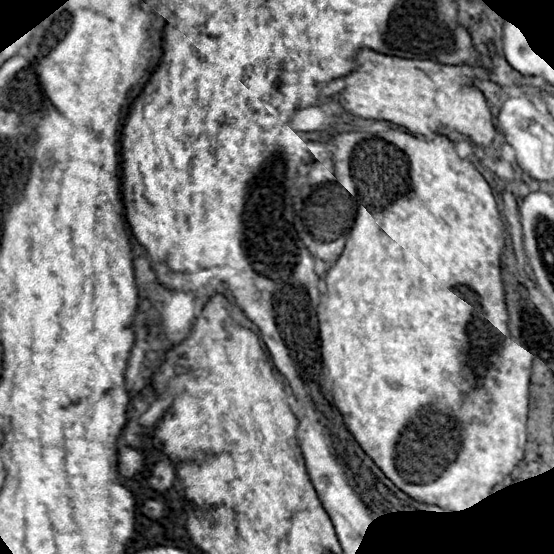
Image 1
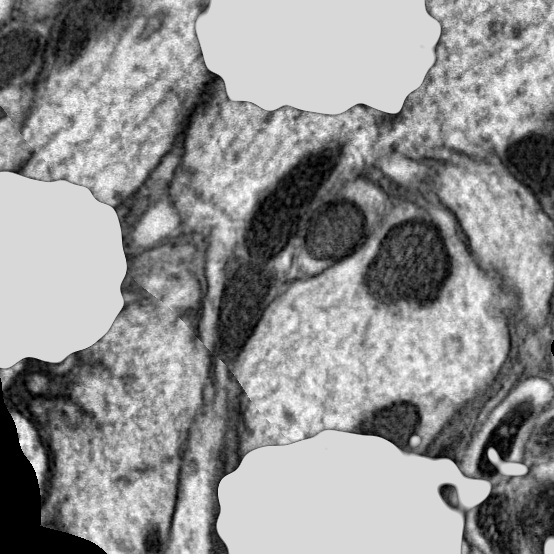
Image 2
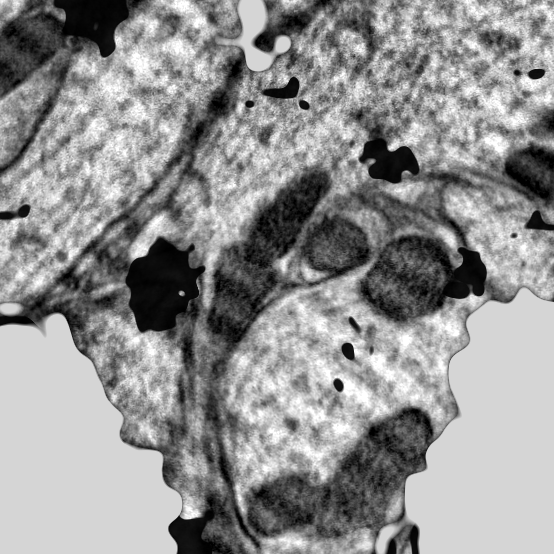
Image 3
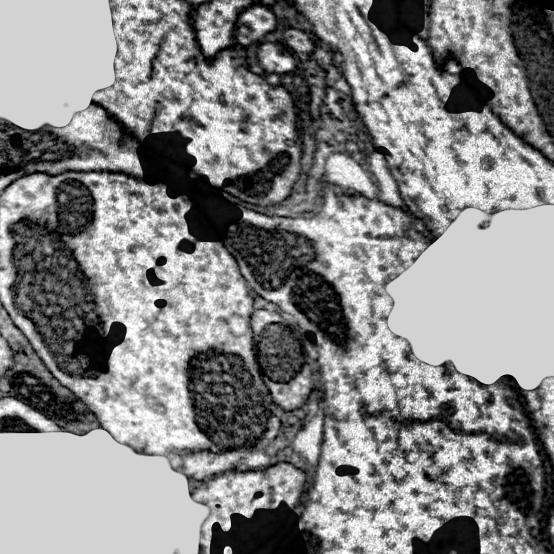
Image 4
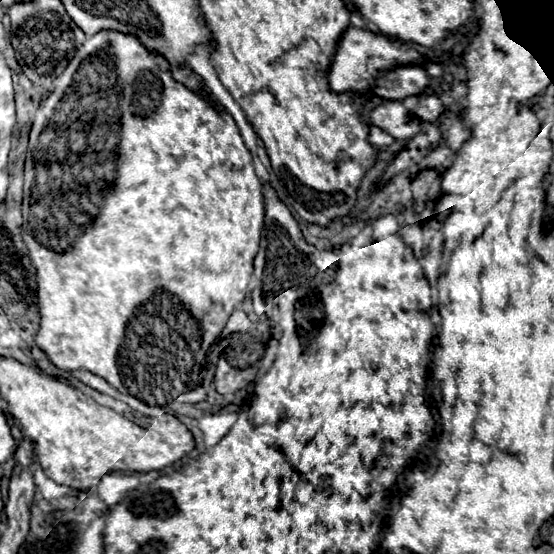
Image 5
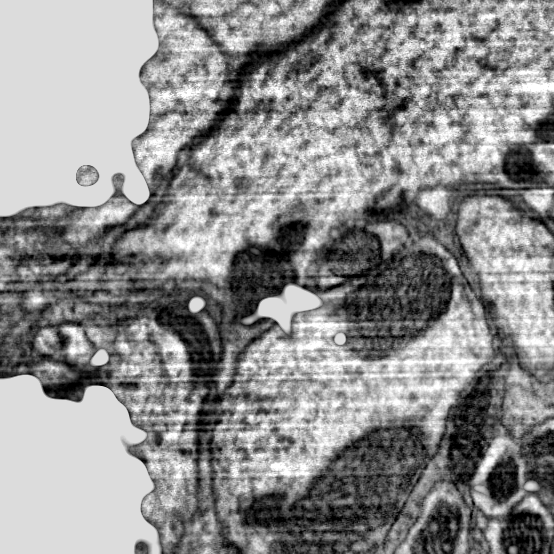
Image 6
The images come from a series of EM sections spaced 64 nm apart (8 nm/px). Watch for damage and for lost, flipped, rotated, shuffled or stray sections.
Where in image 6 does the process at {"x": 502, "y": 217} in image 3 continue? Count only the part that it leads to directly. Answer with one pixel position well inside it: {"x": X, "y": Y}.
{"x": 517, "y": 261}

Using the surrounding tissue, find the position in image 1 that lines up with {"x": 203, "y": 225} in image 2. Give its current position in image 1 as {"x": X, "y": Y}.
{"x": 213, "y": 287}

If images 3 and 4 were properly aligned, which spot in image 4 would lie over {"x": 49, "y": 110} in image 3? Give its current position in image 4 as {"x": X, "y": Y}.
{"x": 498, "y": 117}

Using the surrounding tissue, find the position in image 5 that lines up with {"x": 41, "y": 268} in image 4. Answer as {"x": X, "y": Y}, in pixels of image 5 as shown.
{"x": 82, "y": 130}

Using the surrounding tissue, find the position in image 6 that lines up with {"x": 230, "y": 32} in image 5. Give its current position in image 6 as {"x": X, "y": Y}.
{"x": 158, "y": 511}

